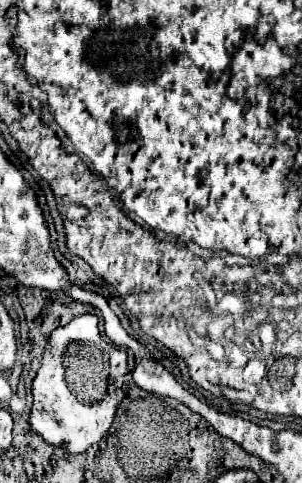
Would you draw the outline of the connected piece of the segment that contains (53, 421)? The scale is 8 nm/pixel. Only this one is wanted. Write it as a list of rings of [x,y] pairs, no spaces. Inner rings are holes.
[[[82,315],[72,319],[68,325],[58,327],[52,331],[40,369],[32,381],[32,411],[30,411],[30,427],[48,443],[54,447],[62,447],[68,453],[84,453],[90,445],[98,443],[104,433],[110,429],[116,407],[124,397],[122,383],[126,375],[126,351],[106,343],[98,331],[98,317],[96,315]]]

